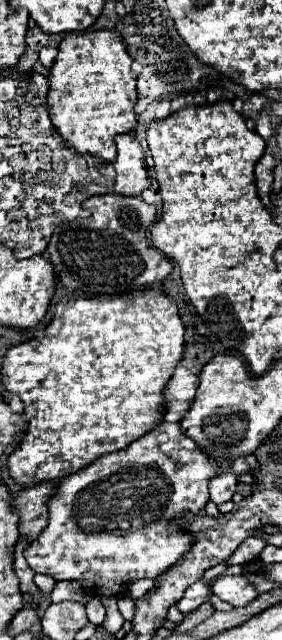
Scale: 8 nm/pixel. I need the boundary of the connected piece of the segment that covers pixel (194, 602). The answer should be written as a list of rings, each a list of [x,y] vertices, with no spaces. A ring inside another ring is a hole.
[[[196,581],[194,585],[190,585],[186,589],[186,595],[176,603],[176,607],[182,611],[182,613],[190,613],[194,611],[198,605],[202,605],[210,595],[210,589],[208,589],[208,583],[202,583],[202,581]]]

